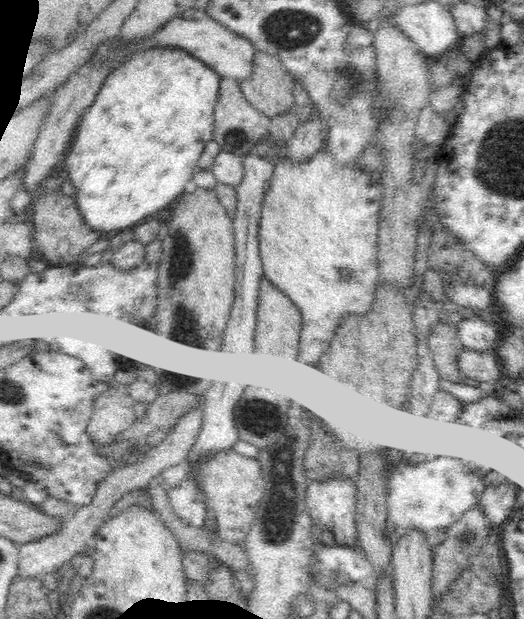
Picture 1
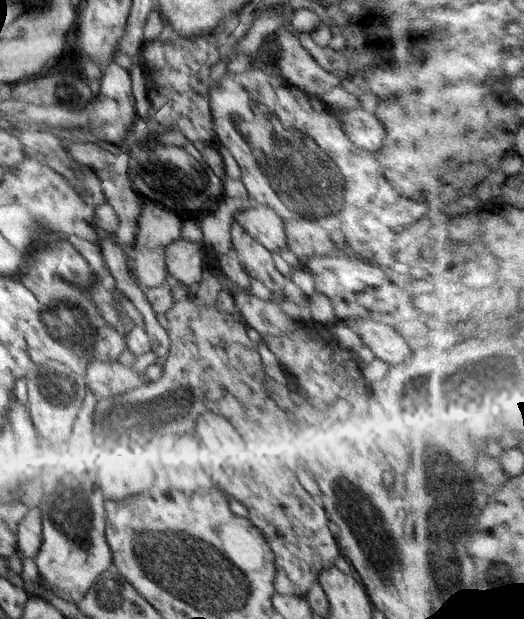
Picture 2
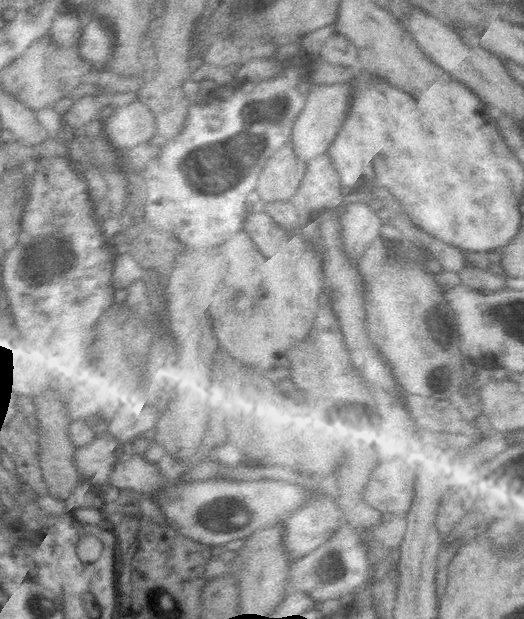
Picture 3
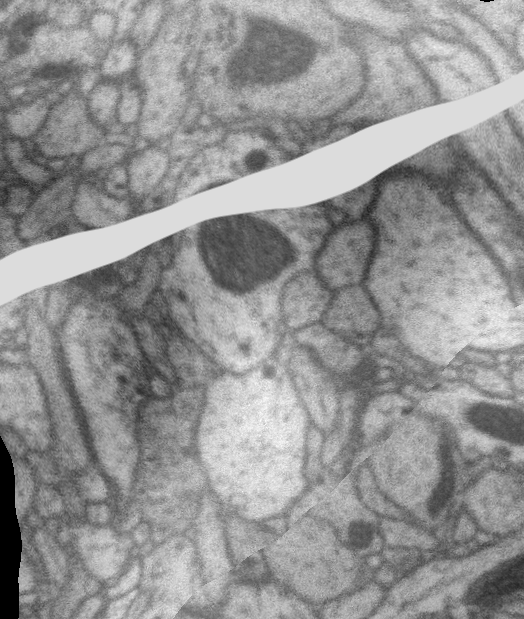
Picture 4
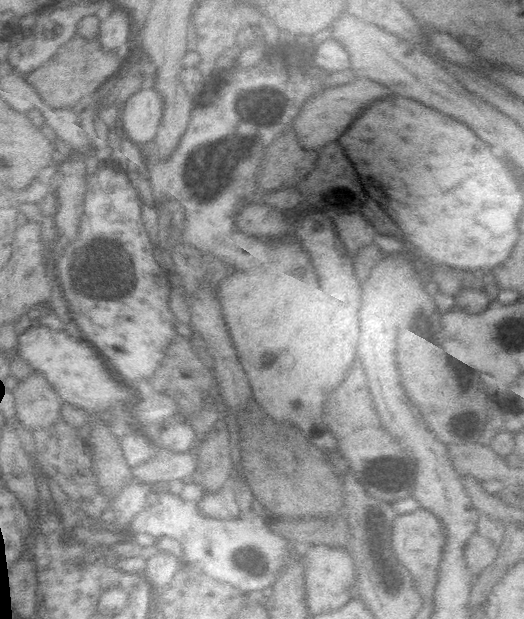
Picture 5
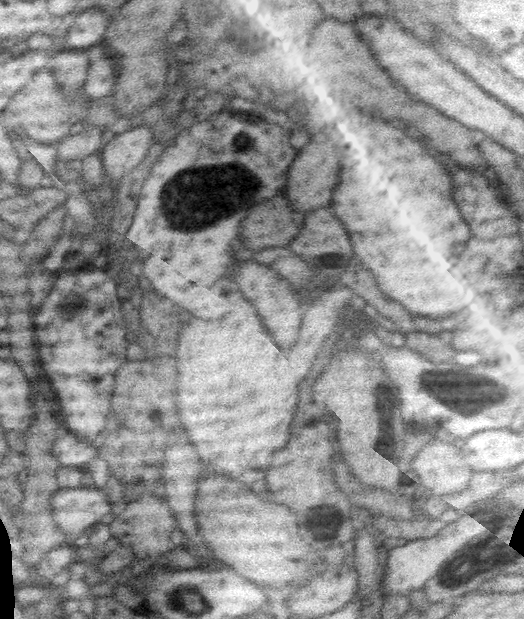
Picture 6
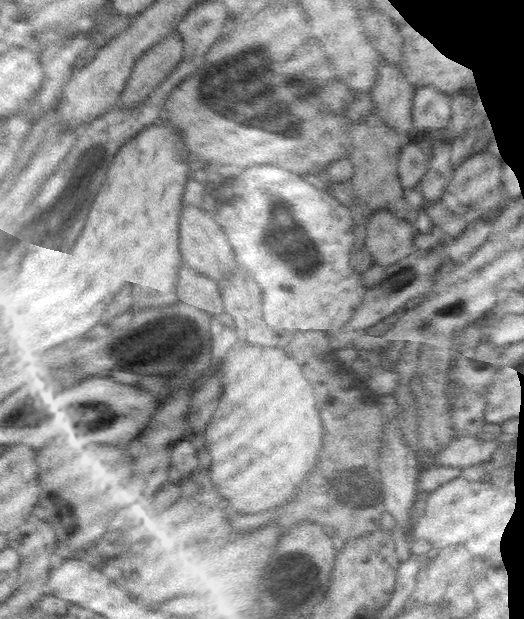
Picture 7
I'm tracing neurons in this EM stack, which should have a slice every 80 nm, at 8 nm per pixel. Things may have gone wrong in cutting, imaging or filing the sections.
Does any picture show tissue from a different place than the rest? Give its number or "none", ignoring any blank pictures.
2

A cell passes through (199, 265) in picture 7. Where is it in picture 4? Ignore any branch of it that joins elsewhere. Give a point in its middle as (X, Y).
(346, 263)

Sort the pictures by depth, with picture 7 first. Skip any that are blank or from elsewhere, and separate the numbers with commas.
7, 4, 6, 3, 5, 1

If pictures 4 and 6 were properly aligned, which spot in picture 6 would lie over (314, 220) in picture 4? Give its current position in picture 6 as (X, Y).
(270, 154)

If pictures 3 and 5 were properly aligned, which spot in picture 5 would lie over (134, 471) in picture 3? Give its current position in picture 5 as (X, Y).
(164, 519)

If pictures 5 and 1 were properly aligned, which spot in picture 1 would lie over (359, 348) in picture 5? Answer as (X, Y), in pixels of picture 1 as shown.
(264, 267)

